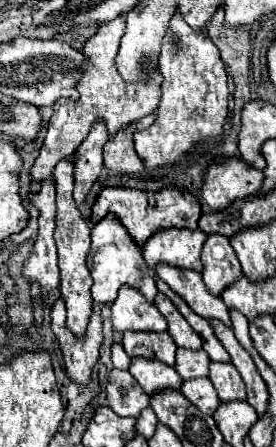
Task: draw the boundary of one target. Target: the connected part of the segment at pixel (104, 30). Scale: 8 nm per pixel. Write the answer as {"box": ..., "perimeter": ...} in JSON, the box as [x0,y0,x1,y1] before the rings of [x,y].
{"box":[31,16,161,182],"perimeter":[[[119,16],[117,20],[103,24],[99,28],[99,32],[85,44],[83,54],[89,60],[89,64],[85,66],[81,84],[77,84],[77,92],[79,92],[79,100],[57,100],[57,104],[53,106],[53,116],[47,124],[47,136],[43,140],[41,152],[31,168],[31,178],[35,182],[41,182],[45,178],[51,176],[55,164],[63,158],[67,158],[69,154],[73,154],[79,144],[85,140],[87,132],[93,128],[93,124],[97,120],[103,120],[107,126],[109,136],[115,136],[117,132],[121,132],[123,128],[129,128],[133,122],[141,120],[143,116],[155,112],[157,104],[159,104],[159,84],[161,84],[161,74],[155,68],[147,68],[149,72],[149,80],[141,82],[141,84],[123,84],[117,68],[115,68],[115,54],[119,50],[119,40],[125,32],[125,20],[123,16]]]}

